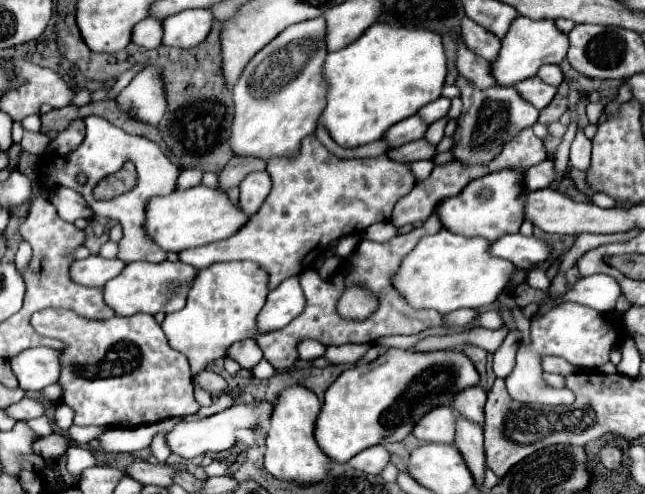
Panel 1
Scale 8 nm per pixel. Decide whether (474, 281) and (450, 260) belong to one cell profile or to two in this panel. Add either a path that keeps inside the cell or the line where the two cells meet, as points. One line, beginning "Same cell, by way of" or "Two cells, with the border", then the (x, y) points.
Same cell, by way of (458, 274)

